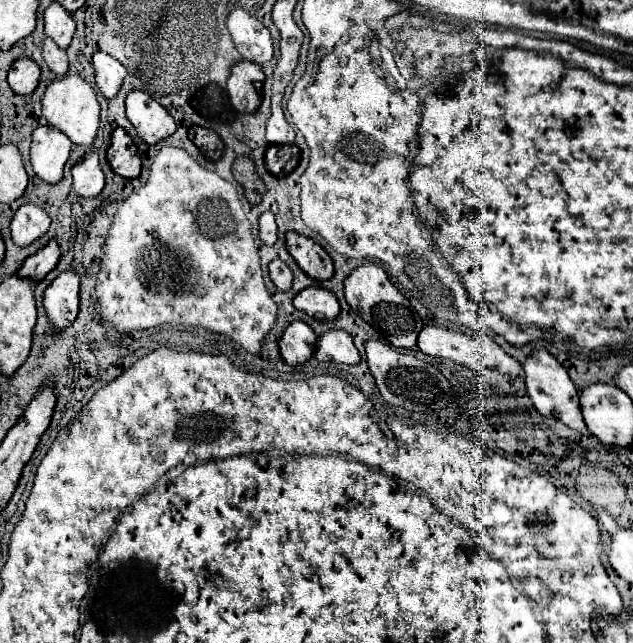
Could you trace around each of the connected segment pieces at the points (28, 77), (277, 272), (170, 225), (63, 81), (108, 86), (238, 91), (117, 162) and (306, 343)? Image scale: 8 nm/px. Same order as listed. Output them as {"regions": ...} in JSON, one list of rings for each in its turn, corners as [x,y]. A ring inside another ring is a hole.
{"regions":[[[[19,58],[11,66],[11,70],[7,74],[7,82],[9,82],[9,86],[11,86],[11,90],[15,94],[27,96],[27,94],[31,94],[37,88],[39,74],[41,74],[41,70],[39,70],[39,66],[33,60]]],[[[273,260],[269,264],[269,278],[277,286],[277,290],[289,290],[293,284],[293,274],[291,274],[289,266],[281,260]]],[[[165,146],[157,152],[145,186],[141,190],[137,190],[135,194],[131,194],[121,204],[119,212],[115,214],[115,220],[109,228],[109,236],[105,240],[103,250],[105,250],[105,254],[101,258],[101,268],[97,272],[97,284],[95,284],[99,312],[101,312],[101,318],[105,322],[109,322],[123,336],[131,334],[133,330],[145,330],[145,328],[153,328],[153,326],[161,326],[161,324],[187,324],[187,326],[199,326],[199,328],[205,328],[205,330],[211,330],[217,334],[225,334],[231,340],[235,340],[239,346],[243,346],[249,354],[259,354],[263,340],[267,338],[267,334],[271,332],[271,328],[277,320],[277,306],[271,300],[271,296],[263,284],[263,274],[261,274],[261,266],[259,266],[259,250],[253,244],[251,224],[241,208],[237,188],[231,182],[223,180],[219,174],[201,168],[183,148]]],[[[63,76],[51,82],[41,100],[41,112],[51,126],[69,136],[69,140],[77,146],[91,146],[99,128],[99,102],[95,98],[93,88],[79,76]]],[[[95,52],[93,56],[93,70],[95,70],[95,84],[103,92],[105,98],[117,96],[121,82],[127,74],[127,70],[117,62],[113,56],[105,52]]],[[[241,60],[231,68],[231,76],[227,82],[227,92],[231,104],[241,114],[253,114],[261,106],[261,90],[263,90],[265,74],[261,66]]],[[[117,128],[111,136],[111,144],[107,148],[107,162],[123,178],[137,178],[141,172],[141,158],[129,134],[123,128]]],[[[301,320],[291,322],[287,326],[283,338],[279,340],[281,356],[291,366],[299,366],[299,364],[307,362],[315,352],[315,344],[317,344],[315,332],[311,330],[311,326],[307,326]]]]}

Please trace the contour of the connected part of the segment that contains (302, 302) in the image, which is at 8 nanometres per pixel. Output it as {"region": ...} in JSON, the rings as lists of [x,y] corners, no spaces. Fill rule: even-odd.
{"region":[[[311,286],[301,290],[293,298],[293,306],[307,316],[319,318],[319,320],[335,320],[339,314],[339,302],[333,296],[333,292],[321,288],[321,286]]]}

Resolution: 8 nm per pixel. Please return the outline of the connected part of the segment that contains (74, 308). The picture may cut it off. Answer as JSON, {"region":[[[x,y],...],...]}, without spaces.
{"region":[[[75,272],[59,274],[43,294],[43,308],[53,326],[61,332],[73,324],[79,312],[79,280]]]}

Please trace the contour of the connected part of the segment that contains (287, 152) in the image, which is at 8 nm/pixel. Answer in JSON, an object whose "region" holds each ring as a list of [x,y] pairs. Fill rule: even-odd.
{"region":[[[271,144],[267,146],[265,152],[265,164],[267,170],[275,176],[275,178],[285,178],[287,174],[291,174],[297,164],[299,164],[299,148],[293,146],[285,146],[285,144]]]}

